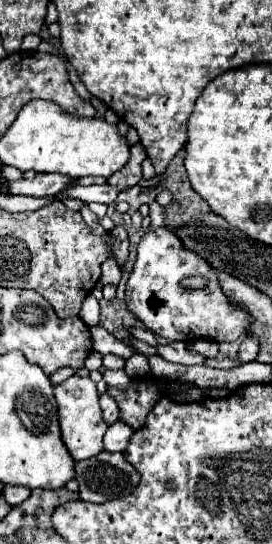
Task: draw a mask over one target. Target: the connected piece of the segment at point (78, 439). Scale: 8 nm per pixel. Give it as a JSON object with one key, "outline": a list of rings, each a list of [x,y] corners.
{"outline":[[[74,375],[54,387],[54,397],[58,403],[58,421],[60,421],[60,429],[62,429],[60,435],[62,435],[66,449],[70,449],[68,453],[72,455],[72,459],[82,461],[82,459],[90,459],[90,457],[98,455],[102,451],[102,437],[104,437],[108,425],[104,423],[104,419],[100,415],[102,409],[98,405],[96,383],[90,377]]]}

